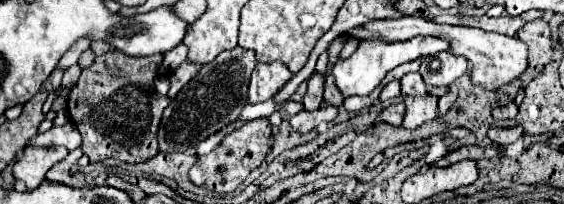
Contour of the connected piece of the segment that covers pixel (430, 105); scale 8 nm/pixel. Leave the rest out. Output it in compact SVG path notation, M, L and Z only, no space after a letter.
M425 95L425 97L413 97L411 101L407 101L405 107L405 117L401 127L405 129L415 129L431 119L437 117L437 97L433 95Z

